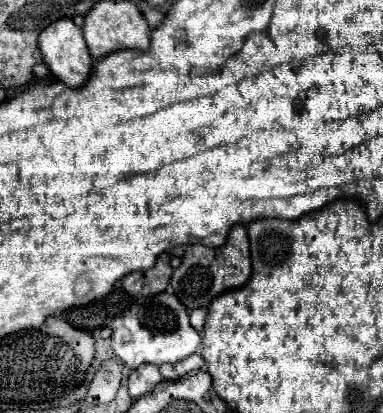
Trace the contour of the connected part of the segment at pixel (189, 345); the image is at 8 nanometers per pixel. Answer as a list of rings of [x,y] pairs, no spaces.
[[[160,293],[154,297],[140,297],[130,309],[112,321],[112,349],[130,367],[136,369],[142,363],[162,365],[178,363],[196,353],[200,335],[188,321],[188,309],[172,293]]]

